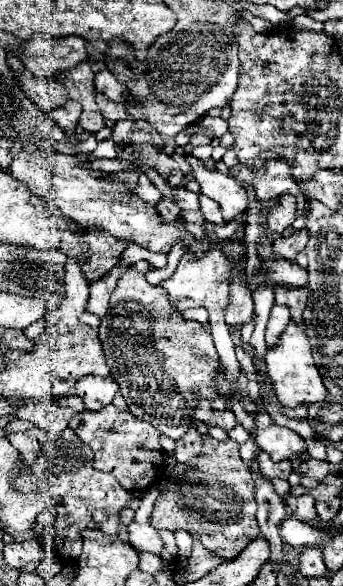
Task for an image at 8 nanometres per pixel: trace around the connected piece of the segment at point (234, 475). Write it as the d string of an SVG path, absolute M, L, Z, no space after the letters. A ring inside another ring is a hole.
M209 434L203 436L203 450L199 458L195 458L191 464L177 464L169 474L171 480L177 484L177 488L165 488L161 490L161 496L155 500L155 508L151 514L151 524L157 530L171 530L175 532L177 528L185 528L191 532L193 538L199 538L203 546L223 558L233 558L237 556L251 540L257 538L259 534L259 524L255 518L257 512L257 502L255 502L255 488L251 480L251 470L239 456L239 444L233 440L215 440Z

